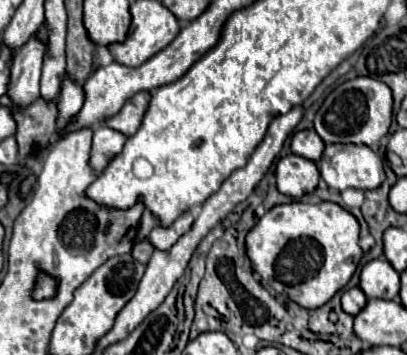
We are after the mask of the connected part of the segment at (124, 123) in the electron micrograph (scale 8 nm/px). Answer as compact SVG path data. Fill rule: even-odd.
M147 91L135 93L115 117L107 119L107 125L125 135L133 135L133 131L137 131L137 127L141 127L141 115L145 115L145 107L149 107L149 95L151 93L147 93Z

